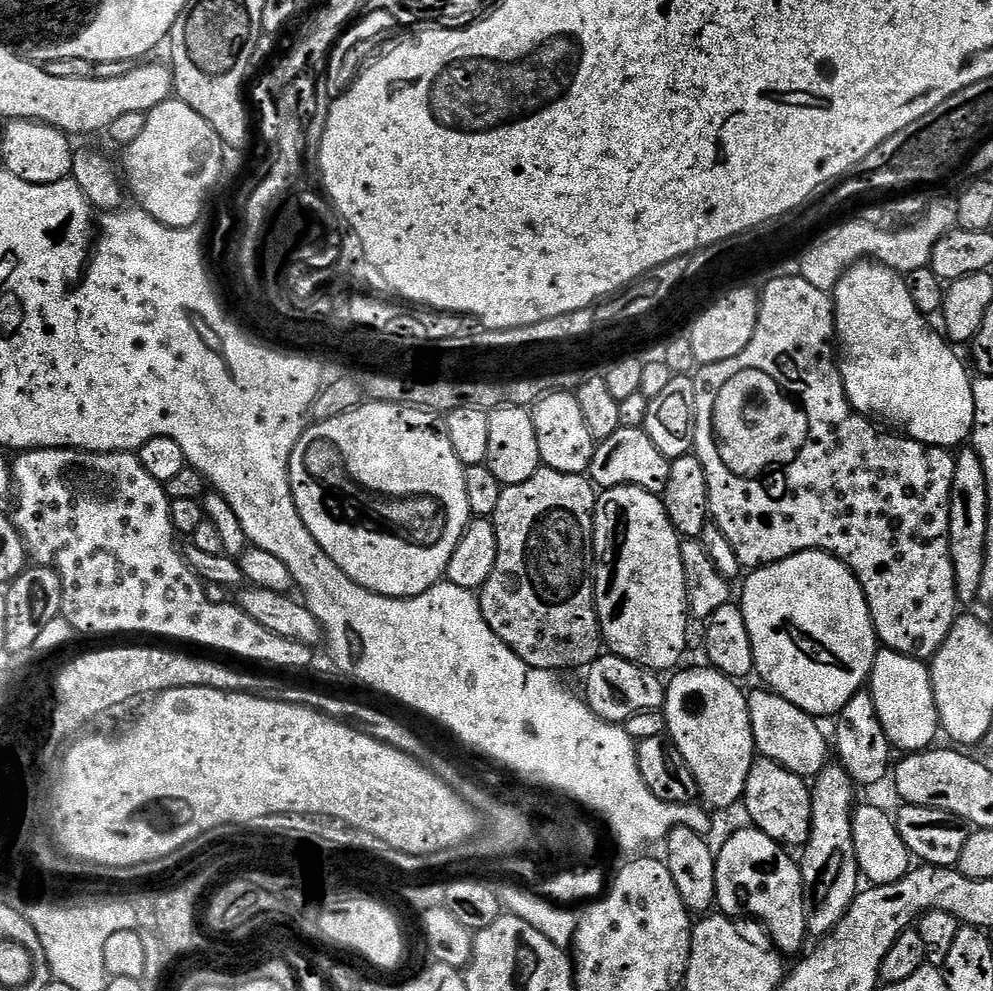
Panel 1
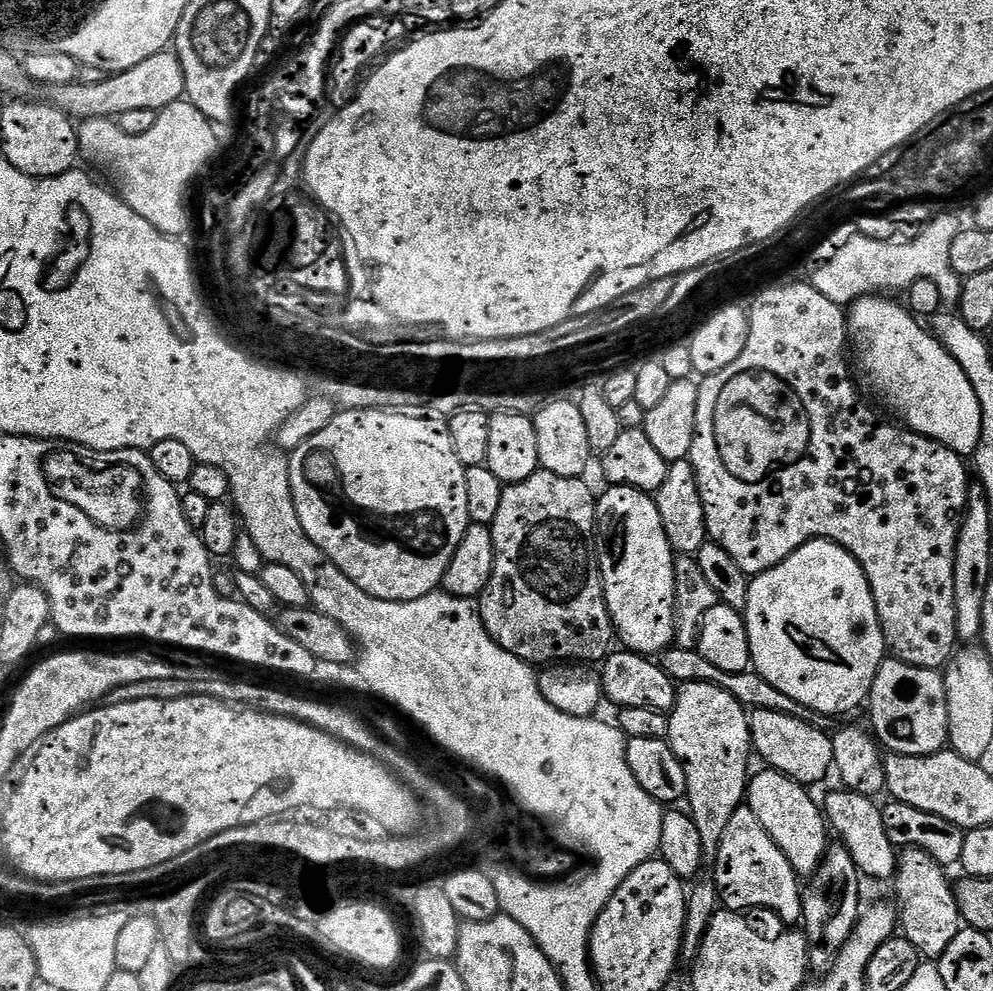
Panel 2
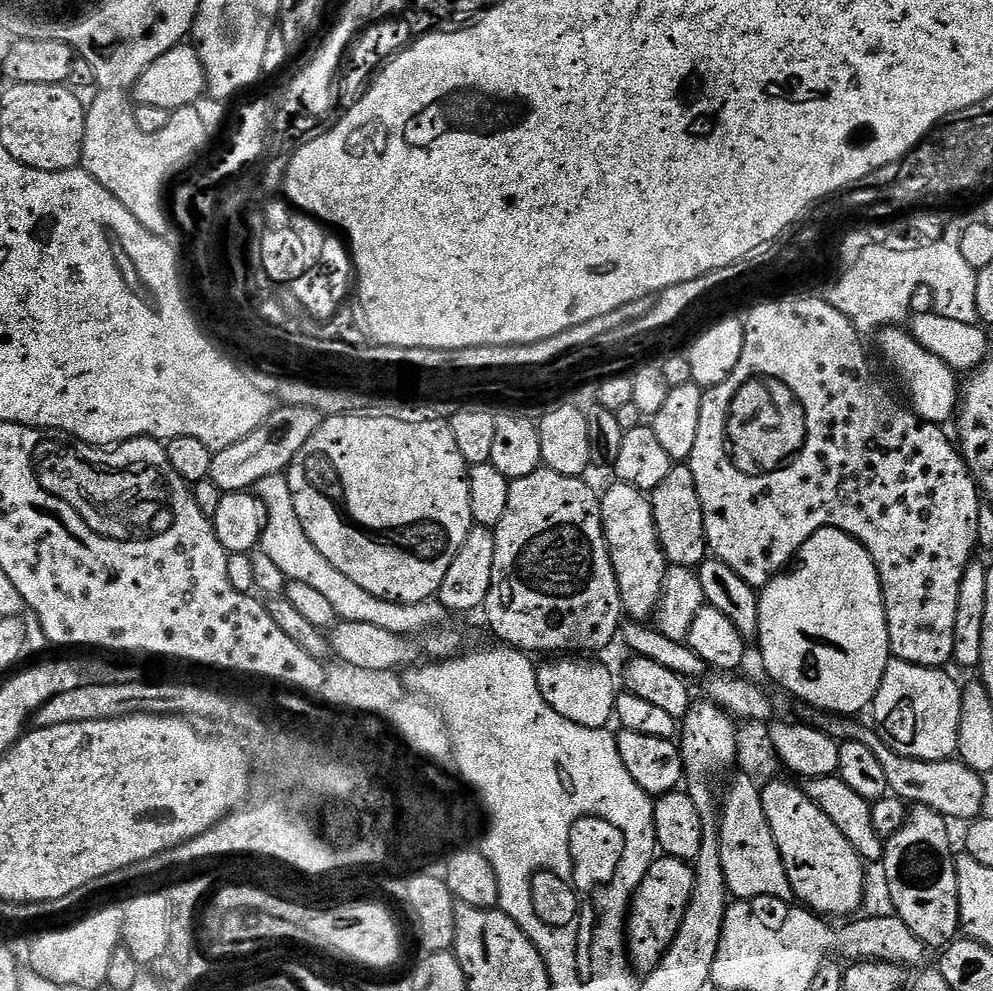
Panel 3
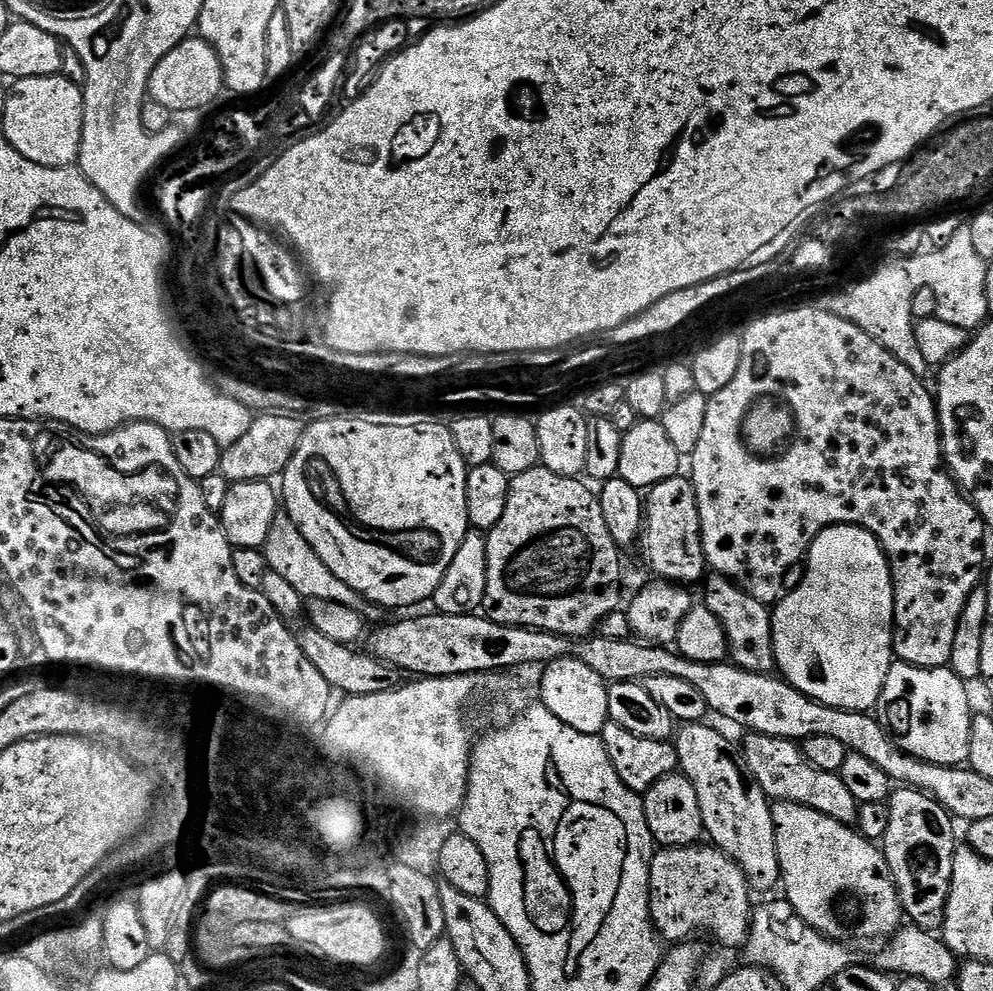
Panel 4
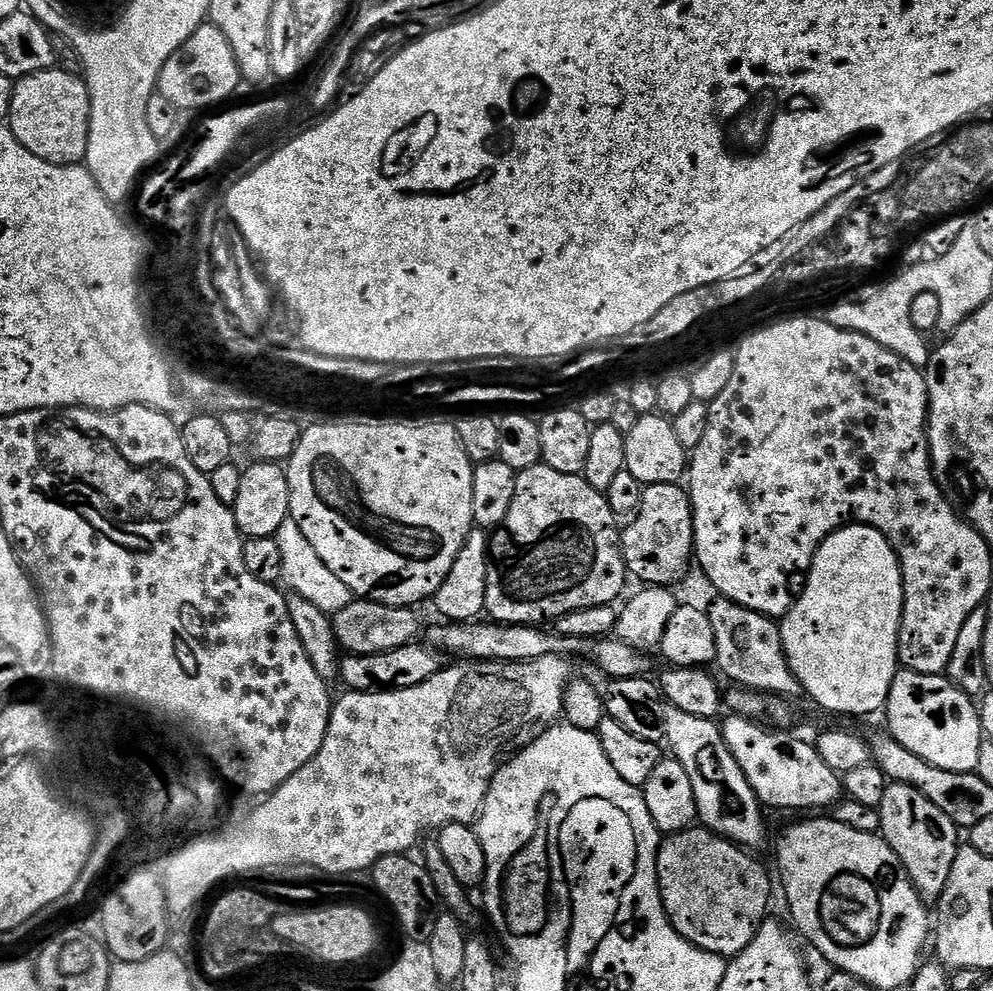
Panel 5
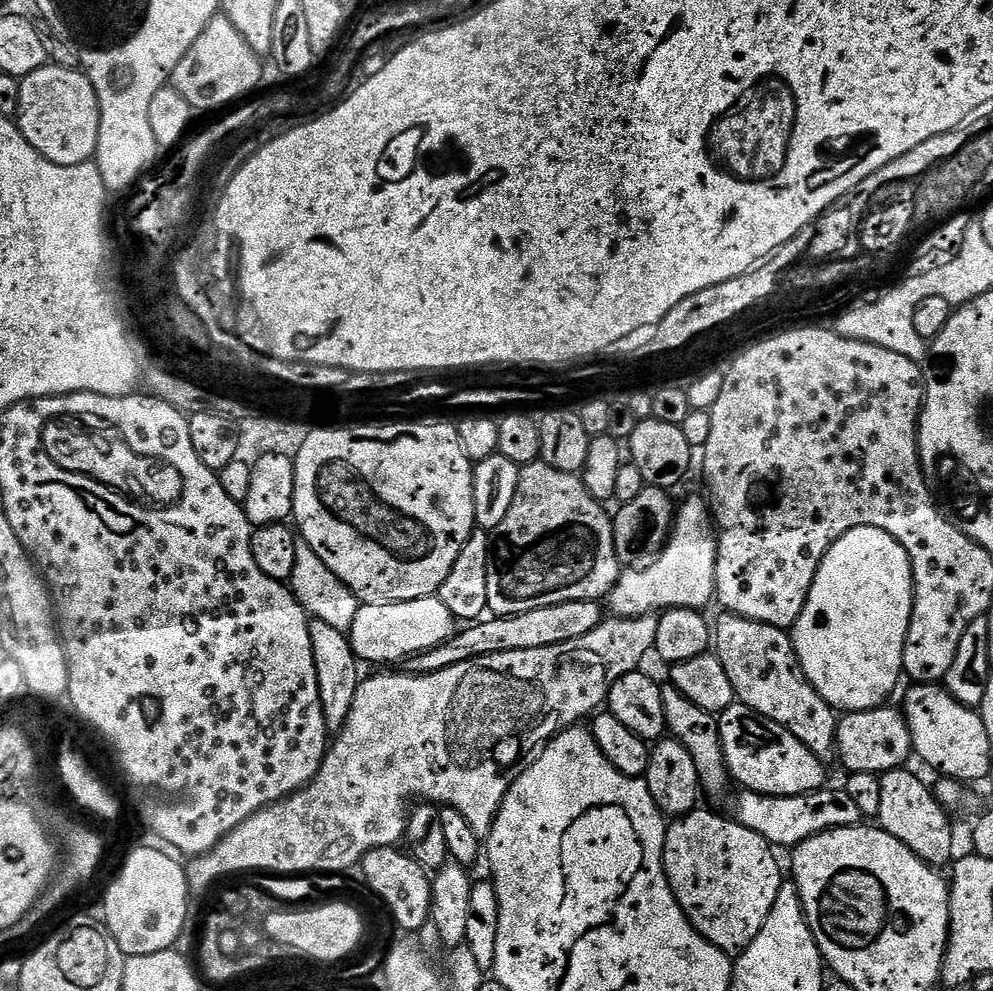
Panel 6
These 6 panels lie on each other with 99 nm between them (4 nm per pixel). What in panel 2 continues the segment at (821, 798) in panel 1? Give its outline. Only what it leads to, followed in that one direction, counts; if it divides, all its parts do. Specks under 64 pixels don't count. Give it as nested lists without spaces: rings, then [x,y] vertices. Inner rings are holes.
[[[839,842],[829,843],[824,849],[824,858],[815,872],[811,873],[812,880],[802,892],[804,914],[802,917],[802,931],[808,943],[808,966],[813,973],[823,974],[831,968],[838,958],[842,946],[850,938],[856,921],[862,915],[860,904],[860,871],[854,866],[854,858]]]

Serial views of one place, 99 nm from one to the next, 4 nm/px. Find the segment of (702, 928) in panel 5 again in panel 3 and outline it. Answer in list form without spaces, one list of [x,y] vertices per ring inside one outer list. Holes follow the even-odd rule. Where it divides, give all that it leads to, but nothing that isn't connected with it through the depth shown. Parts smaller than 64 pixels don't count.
[[[680,858],[653,859],[648,872],[636,888],[630,905],[630,932],[640,936],[640,940],[631,941],[630,960],[635,971],[647,974],[660,964],[660,957],[670,946],[674,934],[684,917],[684,907],[692,897],[692,883],[696,877],[693,865]]]

